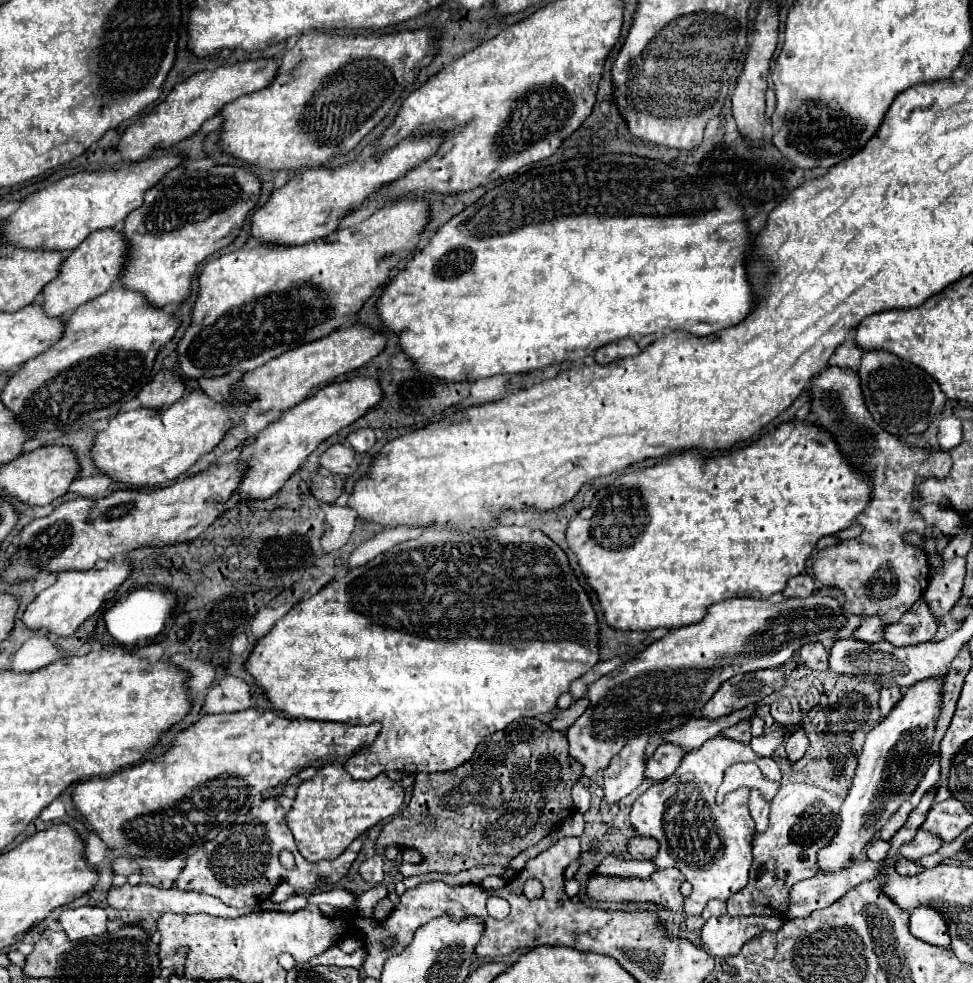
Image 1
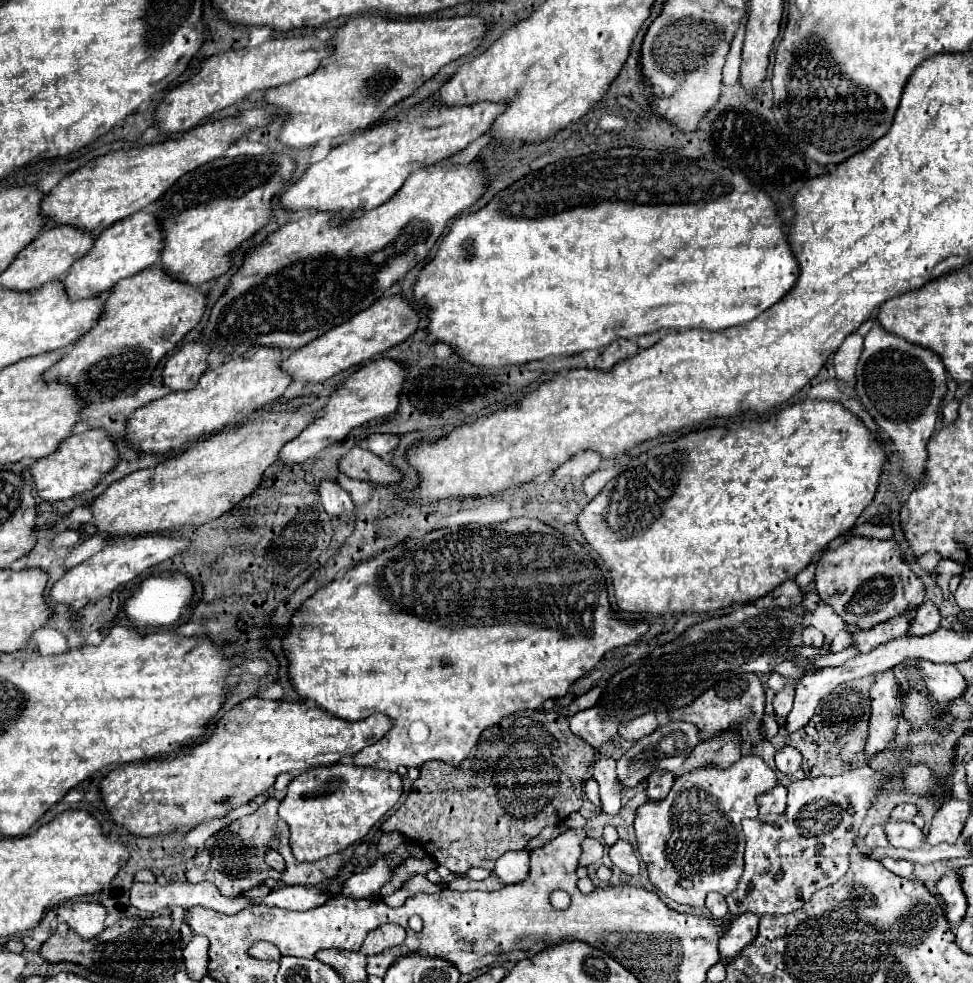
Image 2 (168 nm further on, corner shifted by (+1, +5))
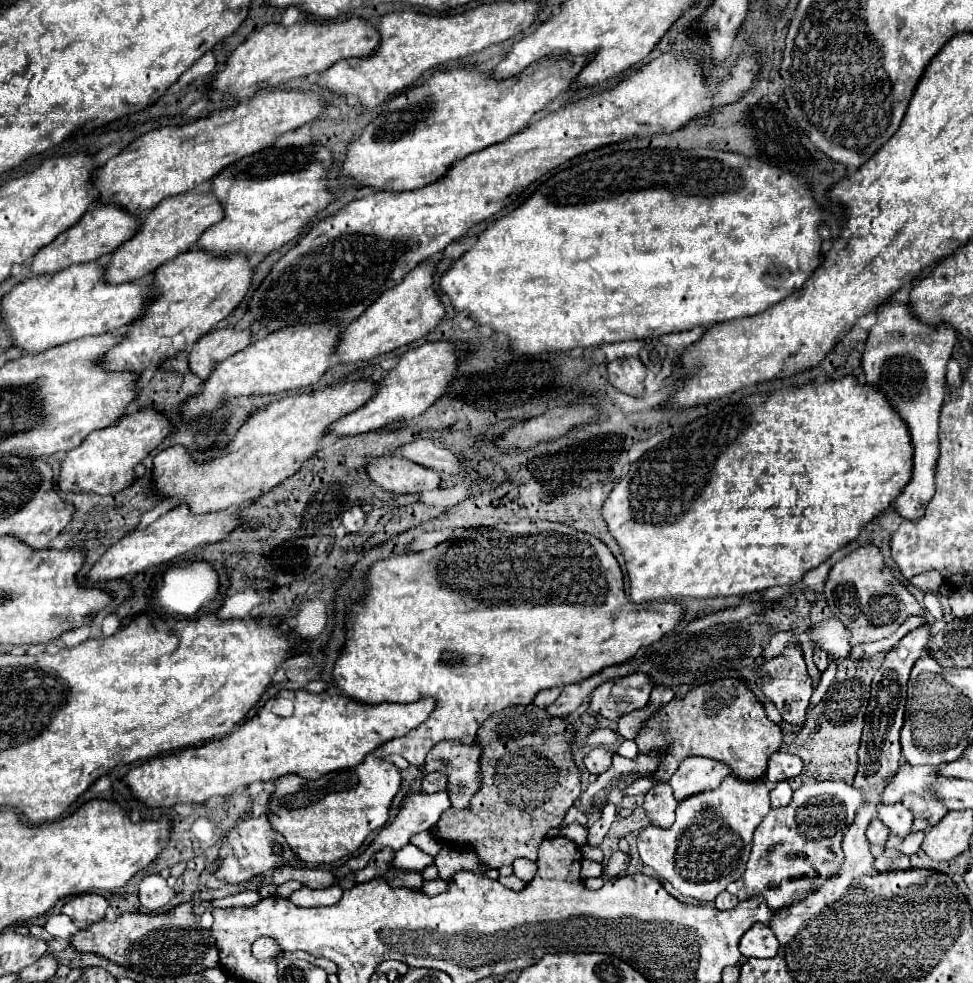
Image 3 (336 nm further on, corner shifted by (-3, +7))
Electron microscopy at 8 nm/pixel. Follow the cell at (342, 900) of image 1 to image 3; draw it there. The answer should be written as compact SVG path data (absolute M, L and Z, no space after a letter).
M405 845L403 849L395 851L393 861L391 861L391 869L401 875L405 871L423 871L427 865L433 863L433 857L425 855L421 849L417 849L415 845Z

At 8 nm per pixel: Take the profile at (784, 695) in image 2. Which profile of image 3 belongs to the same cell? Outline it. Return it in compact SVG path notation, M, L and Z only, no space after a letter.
M795 647L785 649L779 657L765 661L755 673L759 675L757 677L759 689L775 703L775 707L781 713L783 721L787 721L791 725L805 723L805 711L809 707L809 699L811 699L813 687L811 687L811 677L807 673L807 667L805 667L801 649L799 647L797 649Z

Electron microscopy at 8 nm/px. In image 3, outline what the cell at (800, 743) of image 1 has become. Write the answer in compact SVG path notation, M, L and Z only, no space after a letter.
M777 751L771 755L767 765L767 781L777 783L791 777L797 777L803 769L803 761L799 755L791 755L787 751Z

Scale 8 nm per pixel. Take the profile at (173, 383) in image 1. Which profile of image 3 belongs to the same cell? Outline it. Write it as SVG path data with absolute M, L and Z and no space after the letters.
M231 327L213 329L203 335L189 353L189 371L199 379L207 379L213 367L249 345L251 333L233 331Z

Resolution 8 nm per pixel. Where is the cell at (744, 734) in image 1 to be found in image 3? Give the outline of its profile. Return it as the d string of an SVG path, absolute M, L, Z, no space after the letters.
M687 757L679 763L679 769L669 779L675 799L689 797L693 793L715 789L731 773L721 761L711 761L709 757Z

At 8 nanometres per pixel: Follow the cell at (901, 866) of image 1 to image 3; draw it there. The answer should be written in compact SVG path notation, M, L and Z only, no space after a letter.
M883 849L881 855L875 857L875 869L877 871L895 871L895 869L909 869L909 857L897 849Z

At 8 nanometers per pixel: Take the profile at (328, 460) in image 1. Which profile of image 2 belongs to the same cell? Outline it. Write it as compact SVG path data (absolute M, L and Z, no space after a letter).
M355 447L349 455L345 455L339 463L339 471L345 473L351 479L359 479L359 481L371 481L377 485L391 485L391 483L399 483L401 481L401 473L389 465L387 461L383 461L381 457L377 457L375 453Z

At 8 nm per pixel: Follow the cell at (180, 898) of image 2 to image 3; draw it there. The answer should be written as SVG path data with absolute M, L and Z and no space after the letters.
M147 875L139 883L139 901L147 911L157 911L173 899L173 889L161 875Z

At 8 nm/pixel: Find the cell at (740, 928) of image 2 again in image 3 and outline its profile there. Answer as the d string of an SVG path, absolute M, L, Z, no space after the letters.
M753 925L739 943L739 951L743 957L775 957L779 949L779 941L771 933L767 925Z

